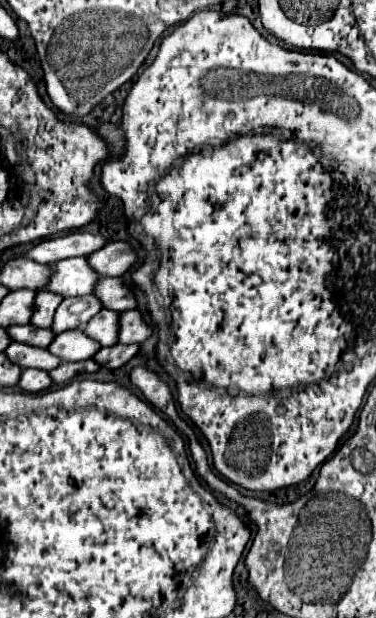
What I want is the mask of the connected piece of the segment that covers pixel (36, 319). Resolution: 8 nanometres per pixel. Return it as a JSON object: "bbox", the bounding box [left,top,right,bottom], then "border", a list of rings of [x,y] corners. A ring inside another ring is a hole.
{"bbox":[31,291,63,327],"border":[[[39,291],[37,299],[35,299],[35,311],[31,317],[31,323],[37,327],[51,327],[55,309],[59,307],[59,301],[63,301],[63,297],[59,297],[59,293],[51,293],[51,291]]]}

